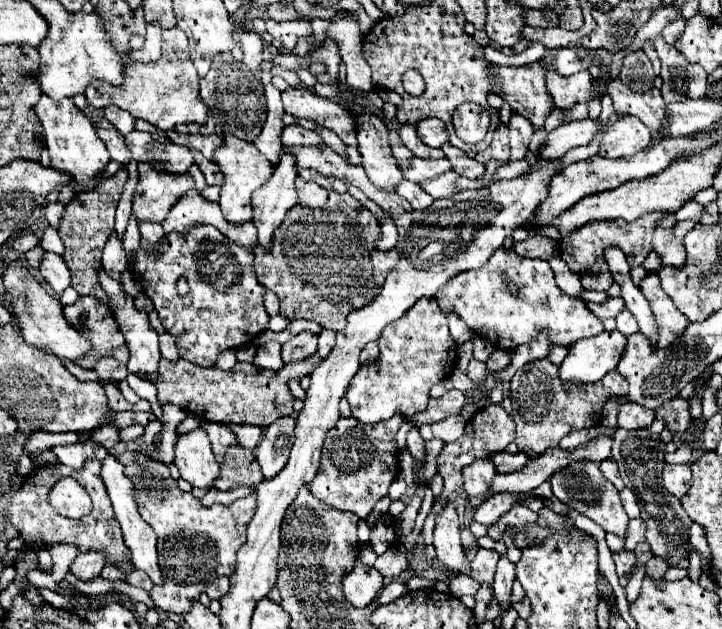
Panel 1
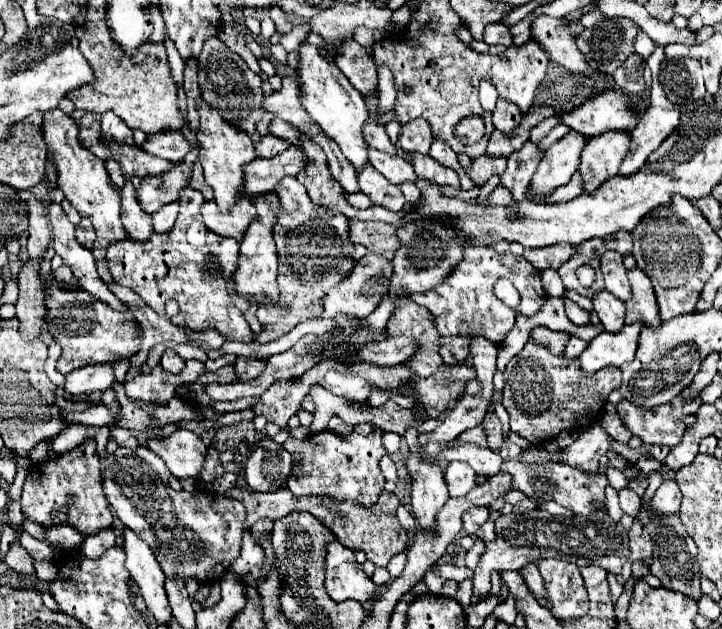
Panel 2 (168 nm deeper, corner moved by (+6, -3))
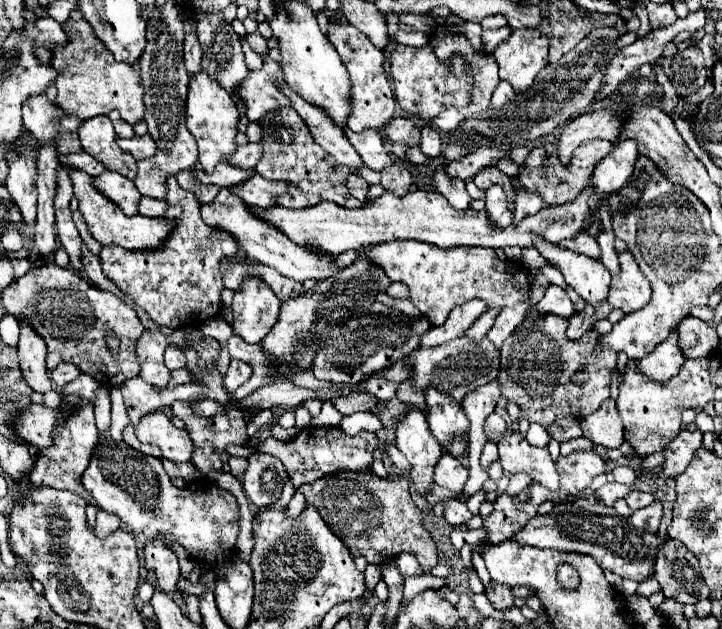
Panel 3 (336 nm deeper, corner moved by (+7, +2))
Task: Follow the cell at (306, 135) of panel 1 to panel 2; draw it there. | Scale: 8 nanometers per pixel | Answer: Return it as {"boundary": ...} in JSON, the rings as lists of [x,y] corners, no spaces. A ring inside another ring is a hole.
{"boundary":[[[266,135],[254,147],[258,149],[258,157],[274,157],[274,155],[282,153],[284,149],[288,149],[288,141],[286,139],[278,139],[274,135]]]}

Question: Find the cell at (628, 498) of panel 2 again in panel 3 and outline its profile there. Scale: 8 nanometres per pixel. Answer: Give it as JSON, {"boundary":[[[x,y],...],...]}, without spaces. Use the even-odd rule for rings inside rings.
{"boundary":[[[631,492],[627,496],[627,504],[631,510],[639,510],[639,508],[645,508],[653,502],[653,494],[645,494],[645,492]]]}

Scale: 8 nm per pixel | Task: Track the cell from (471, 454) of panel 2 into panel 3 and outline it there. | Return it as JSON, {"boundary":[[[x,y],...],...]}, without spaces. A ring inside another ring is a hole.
{"boundary":[[[429,388],[425,398],[431,408],[431,412],[427,416],[429,428],[435,436],[435,440],[445,450],[451,448],[453,434],[463,434],[465,440],[469,440],[469,420],[465,420],[465,414],[461,412],[459,402],[449,400],[449,396],[441,396],[441,392],[437,392],[435,388]]]}

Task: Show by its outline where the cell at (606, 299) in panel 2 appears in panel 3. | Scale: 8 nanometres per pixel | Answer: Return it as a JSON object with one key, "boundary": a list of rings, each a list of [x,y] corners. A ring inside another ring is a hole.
{"boundary":[[[535,238],[535,248],[545,256],[555,268],[565,276],[565,282],[591,306],[601,306],[607,302],[611,276],[609,270],[589,256],[569,252],[557,244],[545,244],[545,240]]]}

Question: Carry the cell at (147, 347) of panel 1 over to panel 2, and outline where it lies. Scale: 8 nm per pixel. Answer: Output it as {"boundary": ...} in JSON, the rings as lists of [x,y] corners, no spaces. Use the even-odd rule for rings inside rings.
{"boundary":[[[52,203],[48,207],[48,219],[52,221],[52,247],[64,259],[64,265],[72,269],[74,277],[78,277],[82,289],[86,289],[90,295],[98,297],[100,301],[106,301],[114,311],[128,313],[128,305],[124,305],[118,297],[114,297],[108,285],[98,277],[92,251],[76,241],[74,235],[76,227],[70,223],[62,207]]]}

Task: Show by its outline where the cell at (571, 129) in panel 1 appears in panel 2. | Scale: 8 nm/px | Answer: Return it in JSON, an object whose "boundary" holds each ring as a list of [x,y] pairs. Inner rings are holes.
{"boundary":[[[526,141],[526,145],[520,151],[508,157],[508,167],[500,177],[500,185],[510,189],[510,193],[514,195],[514,201],[526,199],[526,187],[540,159],[542,159],[542,153],[536,149],[536,143],[532,141]]]}

